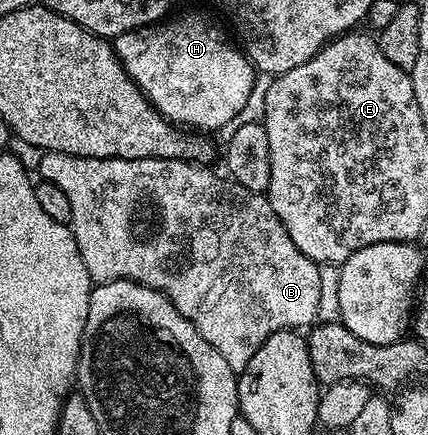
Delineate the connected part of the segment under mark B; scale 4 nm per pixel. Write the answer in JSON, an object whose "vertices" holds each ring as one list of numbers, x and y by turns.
{"vertices":[[44,152,36,173,41,180,47,181,48,183,56,183,56,187,60,187,60,191,64,191,64,195,68,195,68,203,72,207,72,219,70,220,70,225,74,230,76,243,80,247,80,255,84,259,84,267,88,267,88,275,90,276,91,282,103,285,109,281,134,281,138,285,147,285,156,291,160,291,171,301,171,303,173,303,176,307,176,311,181,317,192,322,196,327,196,331,200,331,200,335,204,335,204,339,208,339,208,343,212,343,212,347,216,347,216,351,220,351,222,358,228,362,228,367,232,367,235,371,240,371,244,367,248,367,248,359,252,359,252,355,256,355,256,351,260,351,260,347,264,343,264,339,268,339,268,335,272,335,276,331,284,331,285,329,298,331,303,328,301,325,310,327,315,324,318,316,318,308,320,307,320,267,312,259,308,259,308,255,304,255,300,251,300,247,296,247,296,243,292,243,292,239,284,227,284,223,280,223,276,211,272,211,269,196,248,191,244,187,240,187,232,179,227,179,225,176,222,176,223,178,217,177,212,170,213,168,196,165,189,161,160,159,159,157,149,157,148,159,120,159,119,157,77,157,76,155,68,155,67,153]]}

